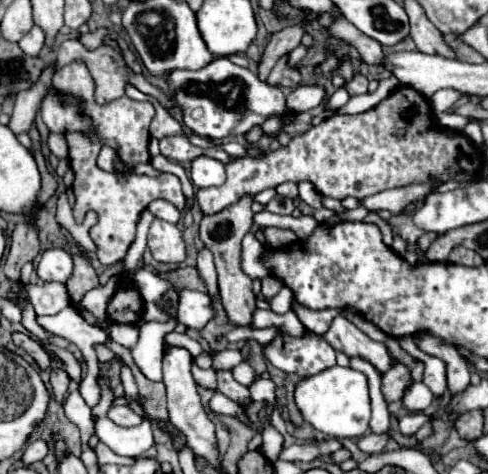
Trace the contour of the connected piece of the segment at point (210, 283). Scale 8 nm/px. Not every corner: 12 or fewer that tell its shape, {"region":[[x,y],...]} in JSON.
{"region":[[203,249],[197,257],[197,271],[209,287],[217,293],[217,271],[213,255]]}

